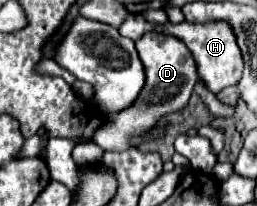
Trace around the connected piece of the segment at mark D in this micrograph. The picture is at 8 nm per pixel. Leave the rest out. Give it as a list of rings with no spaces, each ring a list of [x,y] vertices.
[[[148,32],[140,40],[136,40],[136,50],[146,68],[146,86],[130,108],[106,116],[104,126],[94,134],[94,142],[102,150],[124,150],[128,148],[130,136],[154,126],[154,122],[158,122],[168,112],[182,110],[188,104],[194,84],[198,82],[196,62],[182,40],[158,32]]]

